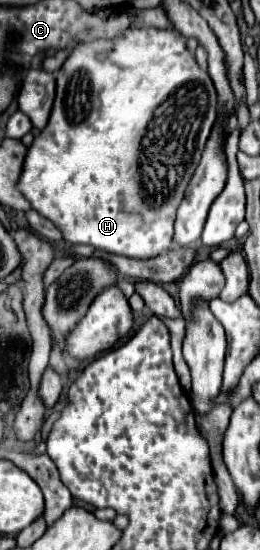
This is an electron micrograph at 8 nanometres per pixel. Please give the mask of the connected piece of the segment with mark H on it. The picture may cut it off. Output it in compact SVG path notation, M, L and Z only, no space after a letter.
M129 28L123 36L115 40L97 40L89 44L79 44L75 52L65 60L63 68L57 74L57 96L47 126L33 140L23 170L17 182L17 190L29 200L31 208L49 218L63 234L63 240L69 244L89 244L97 250L119 254L127 258L153 258L169 250L173 240L173 222L177 208L183 200L183 194L191 182L191 174L199 164L199 158L205 150L207 138L211 136L213 124L217 120L217 92L207 72L199 70L195 58L185 48L185 38L177 30L157 30L157 28Z

